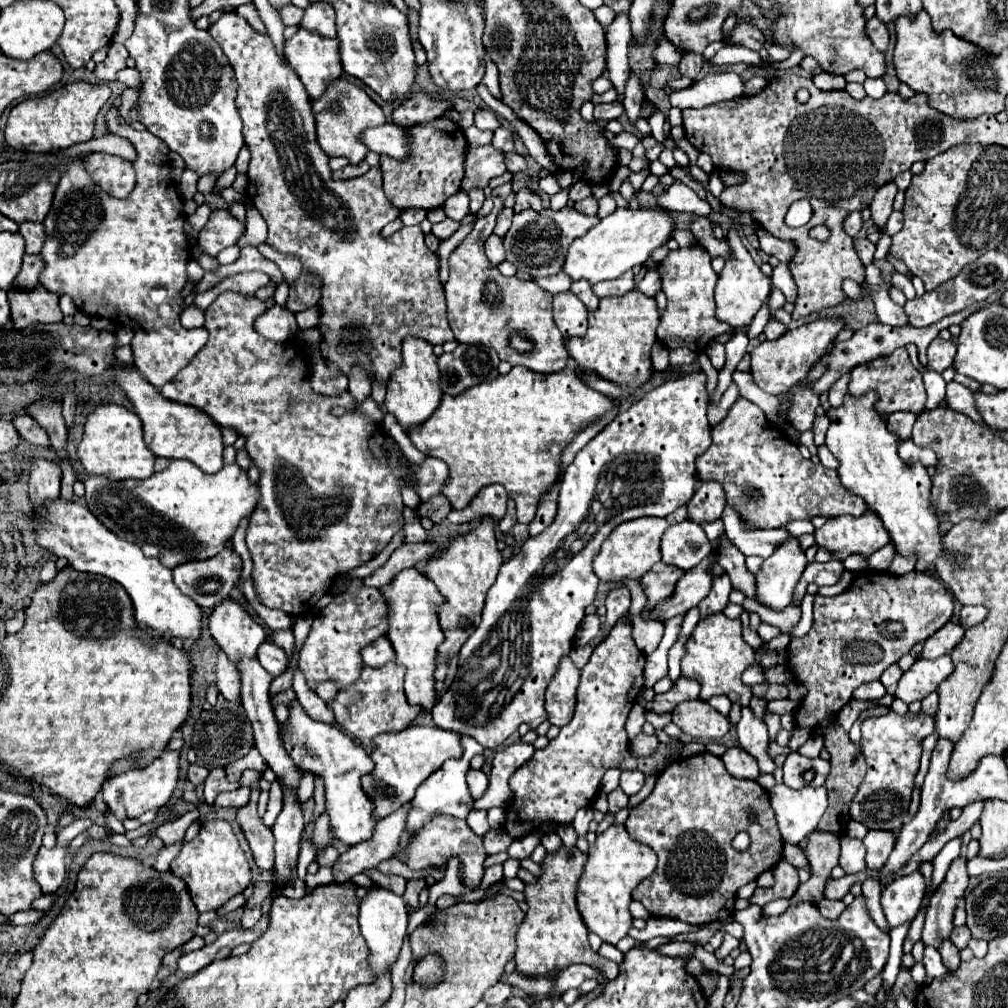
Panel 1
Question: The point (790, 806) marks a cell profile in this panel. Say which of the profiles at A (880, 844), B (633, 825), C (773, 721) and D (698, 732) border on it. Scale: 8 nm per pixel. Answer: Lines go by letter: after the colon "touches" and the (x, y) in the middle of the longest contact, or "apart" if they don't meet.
A: apart
B: touches (775, 817)
C: apart
D: apart

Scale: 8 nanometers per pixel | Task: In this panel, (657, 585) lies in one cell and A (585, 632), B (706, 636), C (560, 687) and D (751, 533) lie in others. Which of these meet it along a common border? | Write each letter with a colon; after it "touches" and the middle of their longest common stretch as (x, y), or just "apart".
A: apart
B: apart
C: apart
D: apart

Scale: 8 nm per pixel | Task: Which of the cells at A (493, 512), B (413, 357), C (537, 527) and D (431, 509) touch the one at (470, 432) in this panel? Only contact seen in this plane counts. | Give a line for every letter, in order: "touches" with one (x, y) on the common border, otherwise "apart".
A: touches (482, 488)
B: touches (429, 415)
C: touches (540, 498)
D: touches (447, 500)

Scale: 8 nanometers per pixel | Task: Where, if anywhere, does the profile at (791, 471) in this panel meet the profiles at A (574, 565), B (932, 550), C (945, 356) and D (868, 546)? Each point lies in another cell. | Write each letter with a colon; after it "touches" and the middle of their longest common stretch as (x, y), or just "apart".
A: touches (702, 454)
B: touches (849, 490)
C: apart
D: touches (849, 515)

